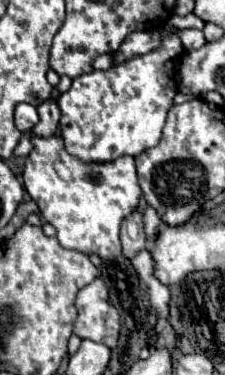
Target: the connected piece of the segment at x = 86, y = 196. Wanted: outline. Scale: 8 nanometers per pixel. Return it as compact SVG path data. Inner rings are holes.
M29 132L29 138L33 142L33 150L25 162L23 184L31 200L39 206L43 220L55 226L59 244L63 248L77 250L83 254L97 254L99 258L107 262L115 260L121 254L121 242L119 242L121 220L129 216L131 212L135 212L141 198L141 188L137 184L133 158L119 156L117 160L111 160L109 164L89 164L85 160L77 160L77 156L69 156L69 152L65 152L65 144L61 144L61 136L53 134L49 138L43 138L43 136L33 136L33 132Z

